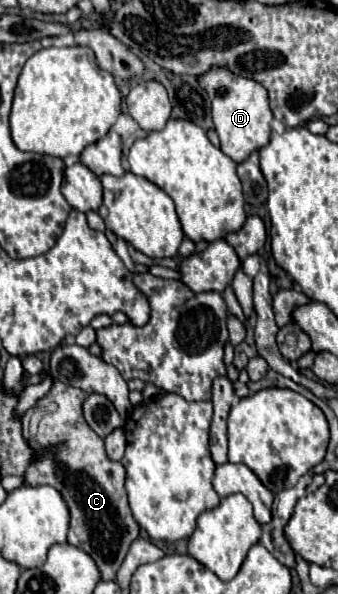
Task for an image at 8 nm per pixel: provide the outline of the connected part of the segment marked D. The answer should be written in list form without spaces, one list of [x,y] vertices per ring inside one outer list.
[[[213,67],[199,75],[197,81],[213,103],[213,123],[225,155],[229,155],[235,163],[241,163],[253,151],[259,151],[263,145],[267,145],[273,113],[269,109],[269,93],[259,81],[235,75],[227,67]]]

